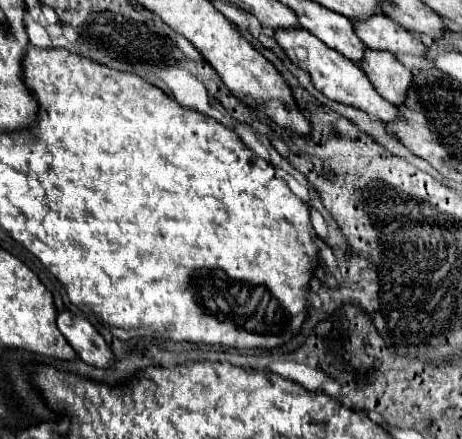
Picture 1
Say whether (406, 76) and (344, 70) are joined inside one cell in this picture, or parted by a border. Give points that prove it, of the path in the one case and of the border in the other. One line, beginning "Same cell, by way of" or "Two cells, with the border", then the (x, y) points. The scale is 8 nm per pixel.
Two cells, with the border (360, 66), (366, 72), (376, 91), (384, 99), (398, 106)

